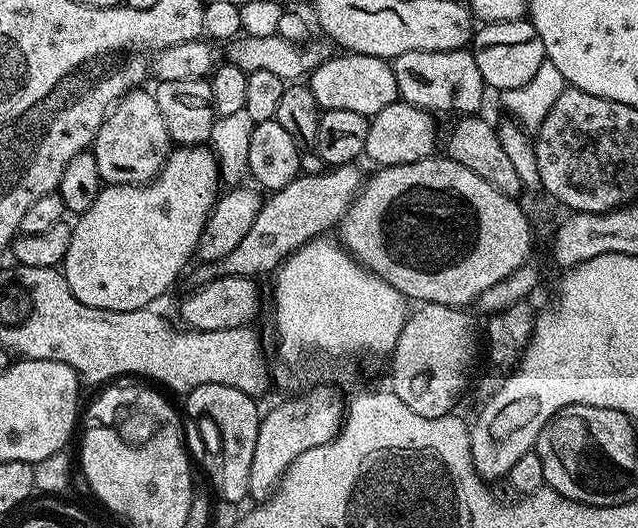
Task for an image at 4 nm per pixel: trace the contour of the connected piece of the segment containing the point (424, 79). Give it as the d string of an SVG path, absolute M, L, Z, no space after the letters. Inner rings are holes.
M468 49L451 52L403 52L403 56L392 59L391 65L400 101L437 116L476 115L480 111L477 109L480 108L481 101L487 95L483 76L479 76L479 68Z

